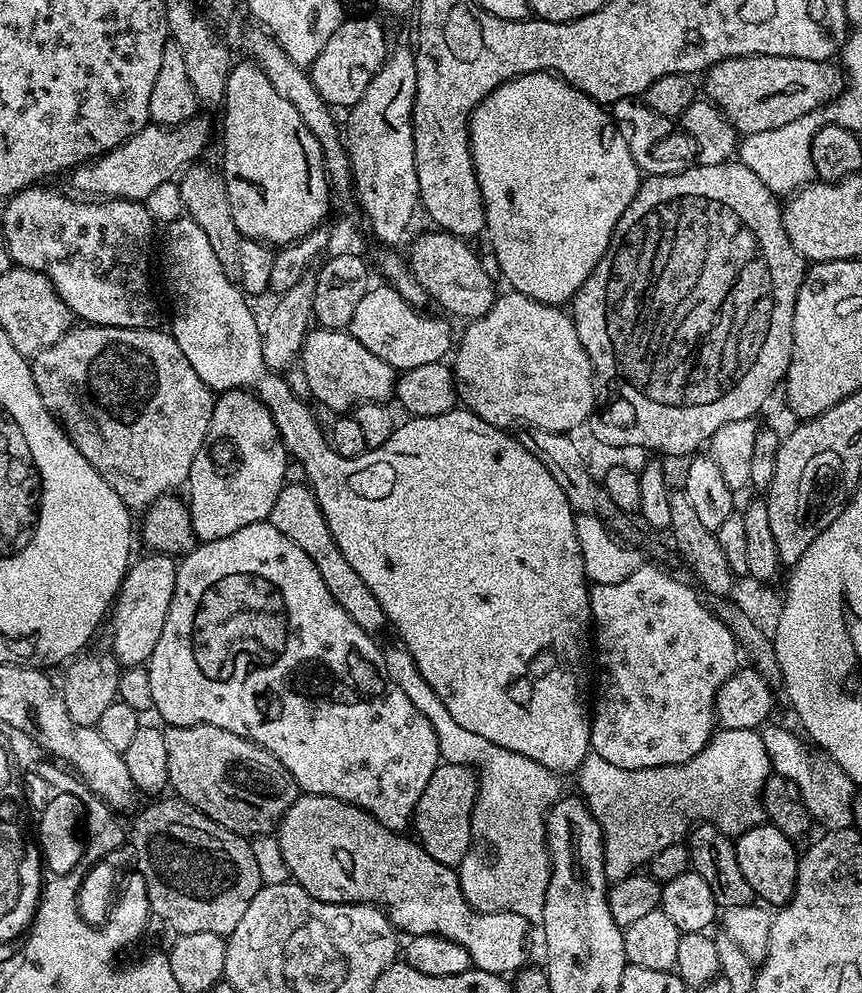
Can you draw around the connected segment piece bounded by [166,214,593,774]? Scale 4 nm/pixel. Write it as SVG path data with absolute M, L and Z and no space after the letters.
M187 214L179 216L173 224L167 225L166 232L172 241L168 244L168 288L172 291L172 328L170 334L178 342L178 350L186 354L186 362L194 366L194 374L206 382L213 390L242 388L254 390L260 397L261 404L266 405L278 426L280 435L284 437L284 445L295 463L304 467L307 483L318 498L318 506L330 526L330 534L334 542L338 542L338 550L346 554L346 562L354 566L354 571L366 586L370 586L370 594L378 598L378 606L386 614L388 624L396 627L399 643L405 644L418 666L422 670L422 678L442 698L442 706L450 710L454 722L462 730L470 730L470 734L478 734L478 738L486 738L499 748L510 750L514 754L522 754L550 770L553 774L560 772L575 773L584 765L584 759L590 755L592 747L592 714L590 711L590 688L588 692L588 664L590 668L590 629L593 627L592 607L590 606L590 581L584 575L584 563L580 557L578 534L576 533L577 513L570 506L566 494L562 494L562 486L554 482L550 470L534 458L534 454L519 439L516 440L507 431L495 433L496 440L488 440L488 432L493 431L492 424L478 418L457 406L451 412L437 416L414 416L397 423L394 434L386 438L381 448L369 448L358 458L342 458L342 454L328 445L327 435L319 432L316 416L308 406L309 401L299 396L287 385L285 377L266 366L262 354L261 321L256 321L252 308L247 304L245 293L238 287L233 277L224 273L222 262L214 255L202 226L191 220Z

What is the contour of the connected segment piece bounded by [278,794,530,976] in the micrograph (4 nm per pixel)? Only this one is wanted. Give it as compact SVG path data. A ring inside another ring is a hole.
M301 794L286 810L278 824L278 839L282 856L286 858L288 875L318 902L331 904L374 904L387 912L390 922L409 937L434 934L458 942L472 959L473 968L481 968L499 976L515 974L525 967L528 956L530 925L522 914L513 912L477 912L466 902L460 885L460 873L442 862L430 858L415 839L391 832L364 809L342 802L333 796Z

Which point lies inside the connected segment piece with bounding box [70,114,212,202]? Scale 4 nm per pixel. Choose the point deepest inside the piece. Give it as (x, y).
(158, 153)

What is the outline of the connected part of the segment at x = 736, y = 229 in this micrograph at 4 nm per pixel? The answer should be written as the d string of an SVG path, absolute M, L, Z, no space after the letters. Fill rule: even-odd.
M729 162L719 164L718 166L706 166L697 163L696 168L688 168L678 170L669 176L648 176L641 183L640 189L636 191L634 202L630 202L630 206L626 206L626 214L622 214L622 218L618 218L618 226L614 230L614 234L608 243L608 249L604 251L604 257L598 262L598 266L594 266L594 270L590 274L590 278L586 278L586 282L578 289L575 296L570 301L570 315L574 326L578 330L578 338L582 342L582 346L586 350L586 354L592 363L592 370L596 378L596 394L601 401L608 403L608 408L603 406L597 407L590 417L590 429L592 428L592 436L600 444L605 444L608 448L649 448L652 452L665 452L668 456L684 456L688 458L697 451L699 444L707 445L712 439L712 435L719 428L726 426L726 422L738 422L739 420L753 419L757 414L756 411L767 402L772 396L772 391L777 391L778 385L787 377L788 367L790 366L790 358L792 357L792 323L794 322L794 306L798 298L798 290L804 281L804 273L806 271L806 261L801 256L800 251L790 242L790 238L784 229L784 213L782 211L781 201L776 193L771 192L762 182L762 178L758 178L758 174L754 174L754 170L750 170L746 165L739 162Z

